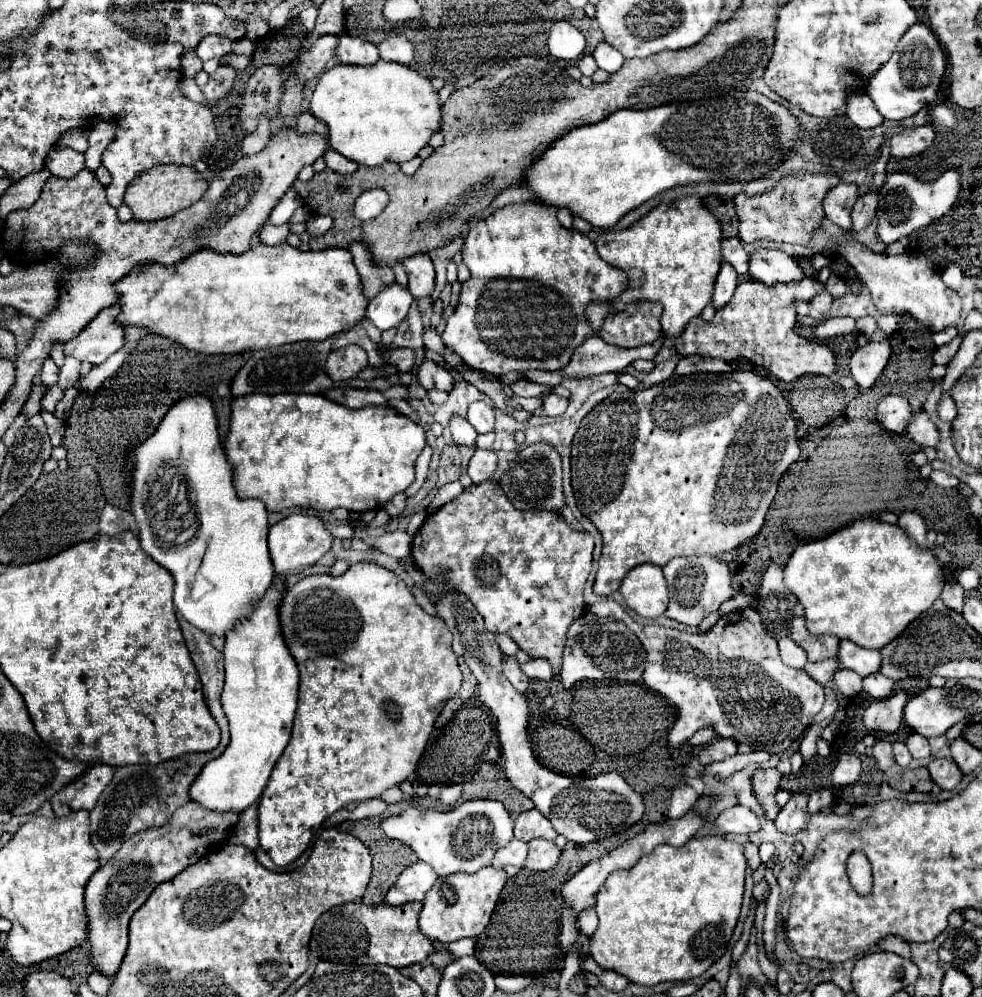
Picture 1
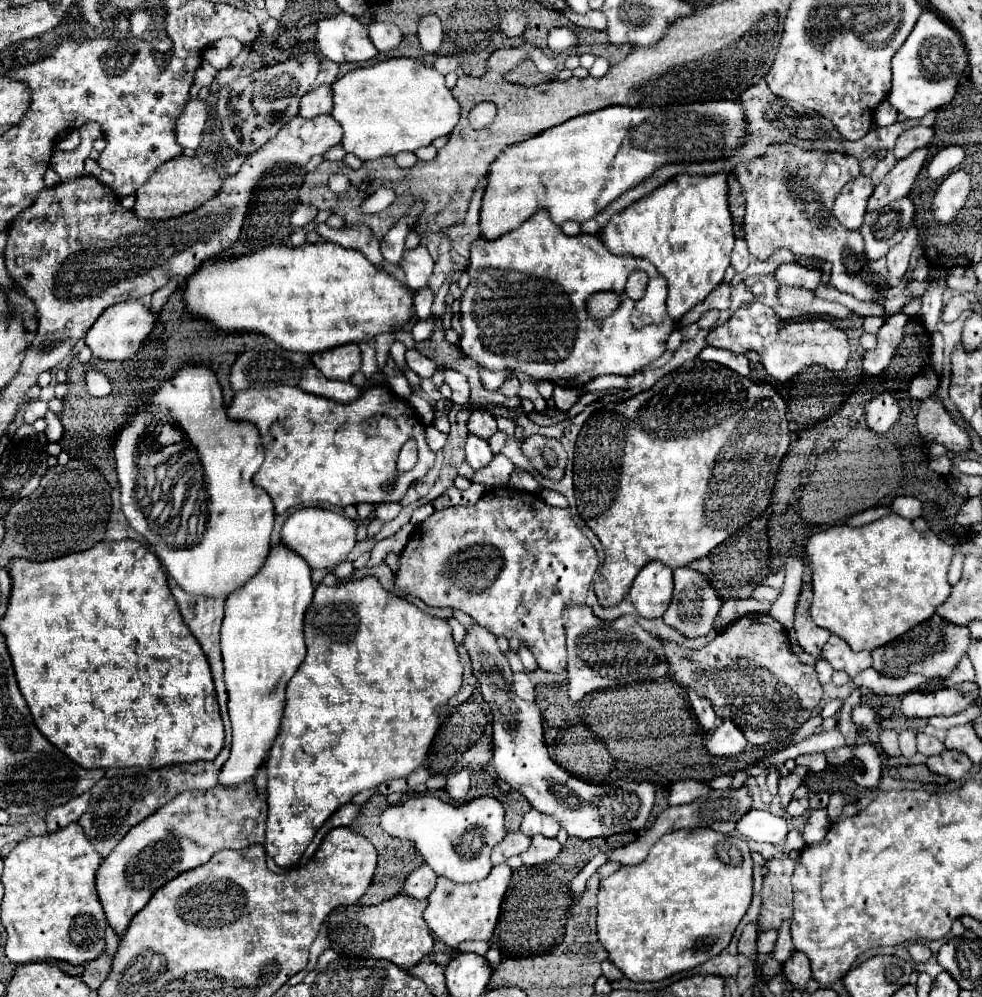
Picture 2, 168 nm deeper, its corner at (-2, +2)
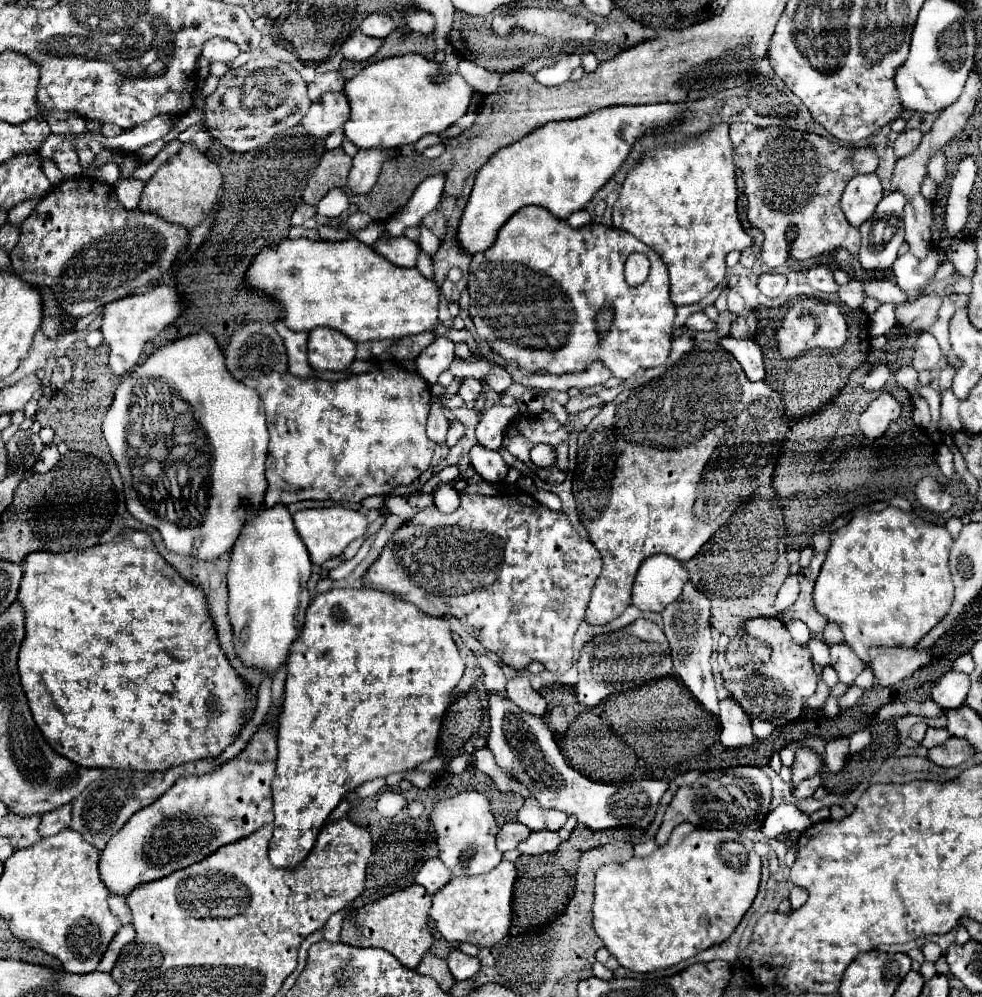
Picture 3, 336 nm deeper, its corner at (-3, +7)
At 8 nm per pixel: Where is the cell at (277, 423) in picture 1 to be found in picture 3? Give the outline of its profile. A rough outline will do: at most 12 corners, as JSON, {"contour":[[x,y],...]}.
{"contour":[[270,372],[264,504],[362,502],[428,470],[430,384]]}

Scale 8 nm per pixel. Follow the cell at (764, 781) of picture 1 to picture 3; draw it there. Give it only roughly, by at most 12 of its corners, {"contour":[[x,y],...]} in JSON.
{"contour":[[798,748],[792,764],[794,786],[822,768],[822,756]]}

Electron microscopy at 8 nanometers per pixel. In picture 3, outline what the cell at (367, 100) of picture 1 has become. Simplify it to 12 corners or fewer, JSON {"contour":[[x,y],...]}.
{"contour":[[422,54],[346,82],[346,138],[398,148],[442,134],[476,90]]}

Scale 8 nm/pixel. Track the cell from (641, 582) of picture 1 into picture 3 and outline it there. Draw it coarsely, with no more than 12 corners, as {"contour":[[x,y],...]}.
{"contour":[[654,554],[638,568],[632,606],[662,612],[680,598],[686,568]]}

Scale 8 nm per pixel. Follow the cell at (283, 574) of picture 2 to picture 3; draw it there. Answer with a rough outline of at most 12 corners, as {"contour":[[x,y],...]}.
{"contour":[[286,506],[248,514],[228,568],[246,666],[274,676],[310,604]]}

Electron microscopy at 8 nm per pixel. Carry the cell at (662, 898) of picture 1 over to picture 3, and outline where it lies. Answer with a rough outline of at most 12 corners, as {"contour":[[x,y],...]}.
{"contour":[[676,826],[596,872],[594,930],[654,972],[724,942],[762,860]]}

